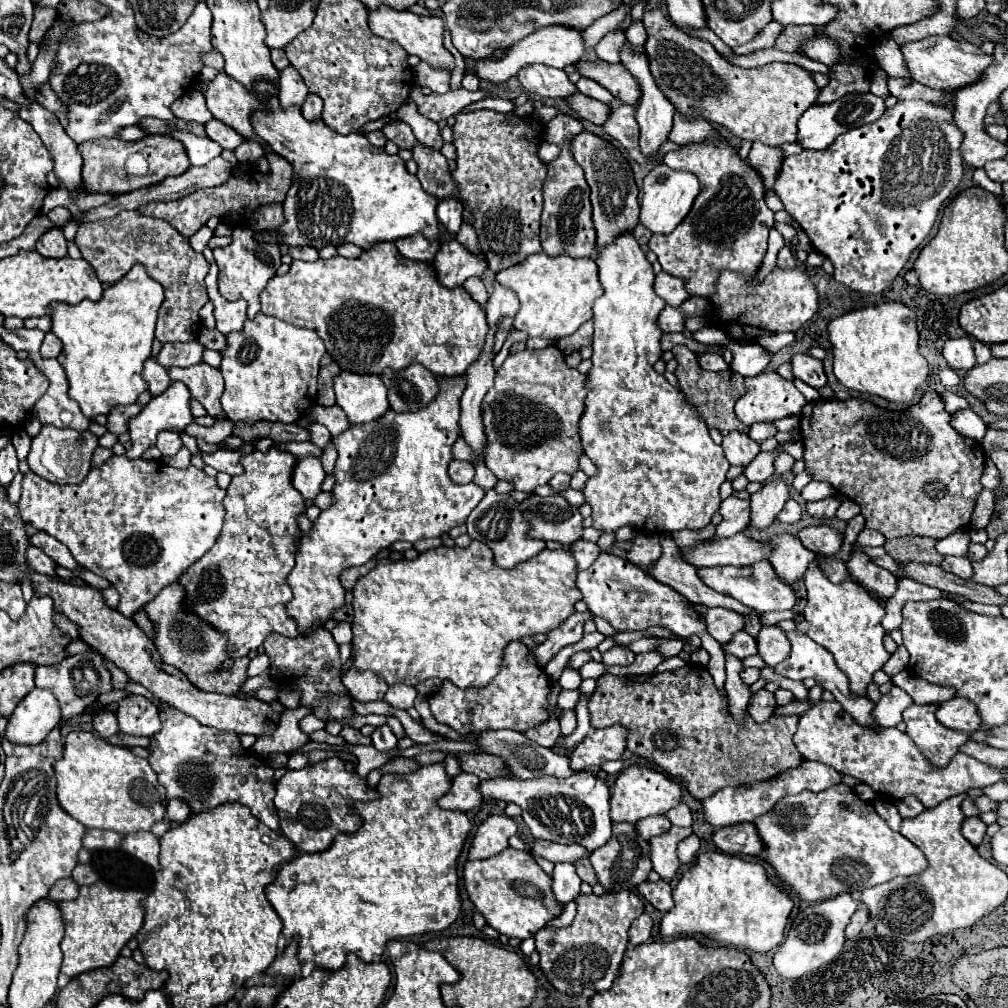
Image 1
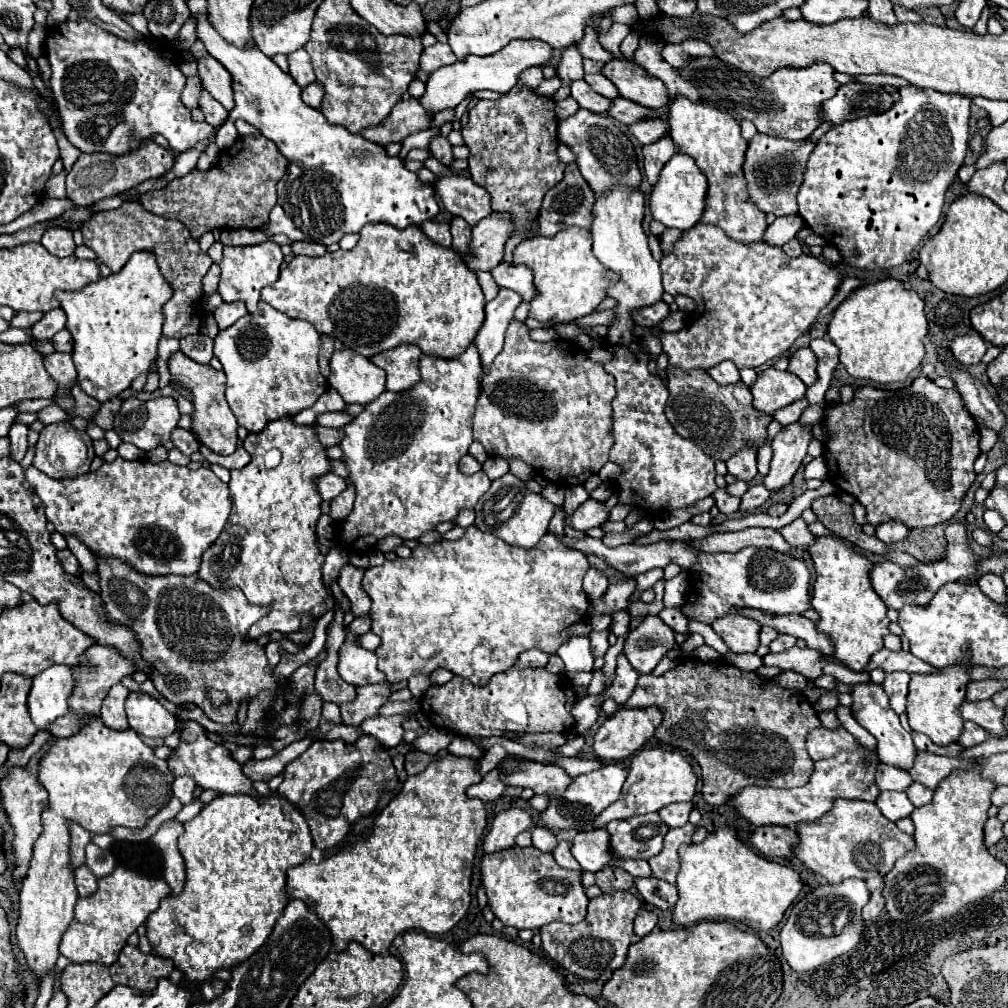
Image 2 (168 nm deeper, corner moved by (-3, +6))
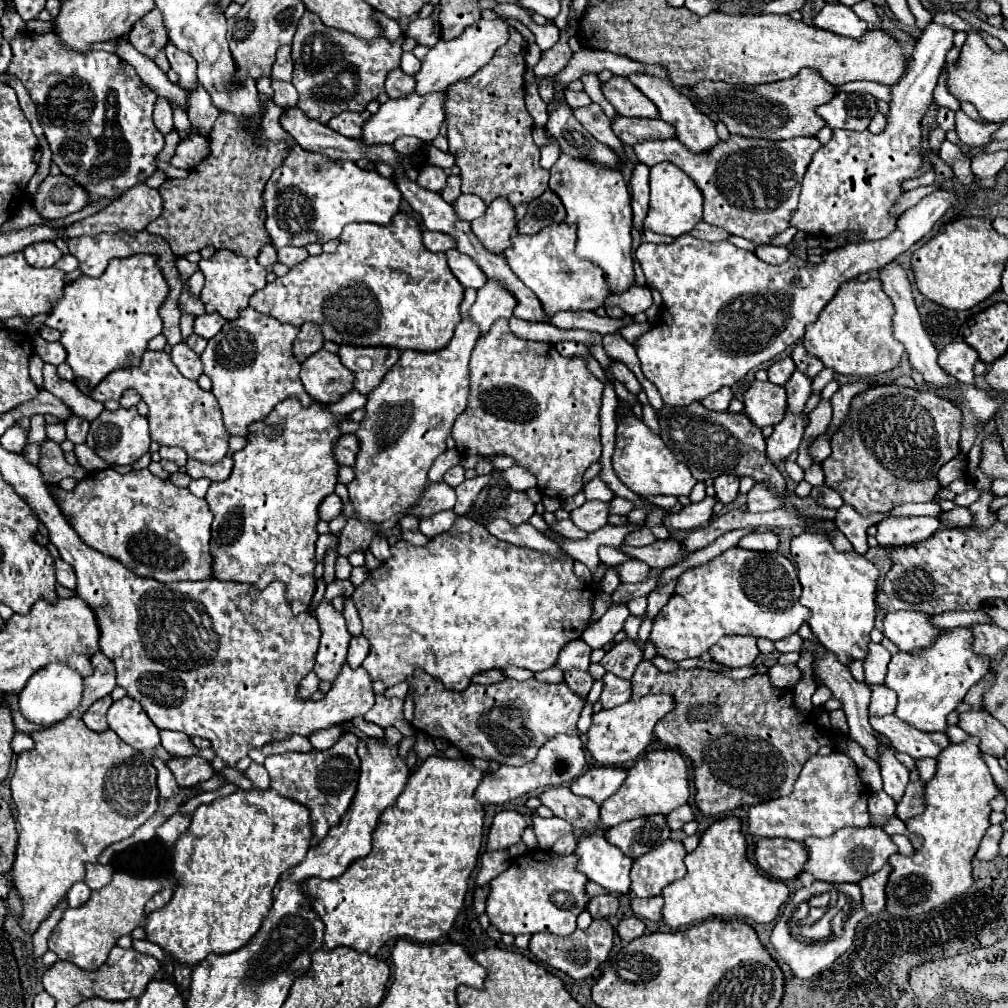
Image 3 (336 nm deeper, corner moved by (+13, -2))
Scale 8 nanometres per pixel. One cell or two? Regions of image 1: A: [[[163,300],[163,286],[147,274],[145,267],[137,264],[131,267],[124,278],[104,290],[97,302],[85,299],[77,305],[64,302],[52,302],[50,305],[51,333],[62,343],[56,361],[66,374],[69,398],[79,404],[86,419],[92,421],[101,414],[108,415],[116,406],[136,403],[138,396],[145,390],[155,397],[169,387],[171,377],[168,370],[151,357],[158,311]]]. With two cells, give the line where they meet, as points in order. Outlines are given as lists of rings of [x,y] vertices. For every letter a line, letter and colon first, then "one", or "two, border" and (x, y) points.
A: two, border (150, 356), (143, 363), (140, 371), (140, 376), (148, 389)

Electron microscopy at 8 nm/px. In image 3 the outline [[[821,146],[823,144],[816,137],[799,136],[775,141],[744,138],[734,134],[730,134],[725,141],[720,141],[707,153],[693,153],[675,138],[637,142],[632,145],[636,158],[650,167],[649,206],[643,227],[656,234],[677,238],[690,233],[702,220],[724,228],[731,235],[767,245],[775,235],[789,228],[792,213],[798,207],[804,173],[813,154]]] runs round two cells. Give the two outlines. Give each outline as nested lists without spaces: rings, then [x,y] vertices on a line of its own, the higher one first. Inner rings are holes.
[[[730,134],[728,139],[720,141],[713,150],[709,150],[707,153],[693,153],[675,138],[637,142],[632,145],[632,148],[638,161],[644,163],[644,165],[652,167],[659,162],[672,162],[694,179],[704,197],[703,222],[720,226],[731,235],[757,242],[759,245],[767,245],[768,241],[771,241],[775,235],[789,228],[792,213],[798,207],[804,173],[806,173],[806,168],[812,160],[813,154],[821,146],[823,144],[816,137],[799,136],[775,141],[744,138]]]
[[[659,162],[650,167],[649,174],[649,206],[643,227],[656,234],[680,237],[684,233],[690,233],[692,228],[703,217],[703,194],[696,186],[694,179],[688,176],[684,170],[678,168],[672,162]]]

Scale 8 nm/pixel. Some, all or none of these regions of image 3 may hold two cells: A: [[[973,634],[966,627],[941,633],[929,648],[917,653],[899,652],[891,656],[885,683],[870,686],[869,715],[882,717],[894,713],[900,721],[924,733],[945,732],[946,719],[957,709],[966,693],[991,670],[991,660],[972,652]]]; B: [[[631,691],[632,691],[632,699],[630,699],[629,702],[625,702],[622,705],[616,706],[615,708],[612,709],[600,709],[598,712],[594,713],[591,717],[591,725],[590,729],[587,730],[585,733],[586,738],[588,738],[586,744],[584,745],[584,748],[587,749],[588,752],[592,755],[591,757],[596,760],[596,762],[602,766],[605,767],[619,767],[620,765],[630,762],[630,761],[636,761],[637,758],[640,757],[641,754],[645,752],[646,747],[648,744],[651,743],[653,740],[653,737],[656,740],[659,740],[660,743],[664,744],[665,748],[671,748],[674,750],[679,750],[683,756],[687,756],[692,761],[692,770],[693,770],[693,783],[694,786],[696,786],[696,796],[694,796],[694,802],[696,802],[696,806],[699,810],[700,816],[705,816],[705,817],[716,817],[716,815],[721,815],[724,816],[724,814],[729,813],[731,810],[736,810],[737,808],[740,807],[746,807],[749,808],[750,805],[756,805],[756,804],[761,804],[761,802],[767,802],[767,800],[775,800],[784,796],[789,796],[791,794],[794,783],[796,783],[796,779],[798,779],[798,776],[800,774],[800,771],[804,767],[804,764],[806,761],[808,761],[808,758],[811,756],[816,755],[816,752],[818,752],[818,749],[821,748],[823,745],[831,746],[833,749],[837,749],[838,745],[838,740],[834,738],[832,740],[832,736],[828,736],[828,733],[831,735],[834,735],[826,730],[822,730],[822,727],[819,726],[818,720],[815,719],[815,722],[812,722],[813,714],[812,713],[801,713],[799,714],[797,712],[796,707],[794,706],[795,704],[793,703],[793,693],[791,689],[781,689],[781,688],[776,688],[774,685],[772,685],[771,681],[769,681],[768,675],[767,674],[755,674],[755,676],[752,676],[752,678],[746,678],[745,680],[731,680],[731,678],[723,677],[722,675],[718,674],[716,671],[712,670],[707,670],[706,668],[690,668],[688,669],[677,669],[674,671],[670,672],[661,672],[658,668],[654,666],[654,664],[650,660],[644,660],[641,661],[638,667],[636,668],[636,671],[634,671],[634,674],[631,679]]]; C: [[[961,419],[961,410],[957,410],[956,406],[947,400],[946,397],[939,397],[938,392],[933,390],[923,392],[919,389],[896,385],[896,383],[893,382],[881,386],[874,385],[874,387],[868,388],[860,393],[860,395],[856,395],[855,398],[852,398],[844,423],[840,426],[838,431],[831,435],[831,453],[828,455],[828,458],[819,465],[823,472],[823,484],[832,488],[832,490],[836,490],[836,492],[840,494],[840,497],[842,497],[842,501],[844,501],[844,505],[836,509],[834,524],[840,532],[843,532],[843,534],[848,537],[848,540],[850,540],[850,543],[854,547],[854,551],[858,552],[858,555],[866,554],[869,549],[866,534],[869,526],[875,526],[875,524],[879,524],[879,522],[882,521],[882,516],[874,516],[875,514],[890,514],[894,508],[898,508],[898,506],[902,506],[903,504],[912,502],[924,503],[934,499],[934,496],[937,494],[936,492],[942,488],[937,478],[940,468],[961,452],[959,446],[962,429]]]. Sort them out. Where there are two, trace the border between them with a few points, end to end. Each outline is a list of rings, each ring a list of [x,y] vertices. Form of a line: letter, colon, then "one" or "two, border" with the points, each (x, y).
A: two, border (884, 683), (896, 694), (894, 712)
B: two, border (633, 697), (663, 692), (672, 697), (674, 705), (654, 725), (653, 736)
C: two, border (844, 503), (848, 503), (860, 515), (873, 516)

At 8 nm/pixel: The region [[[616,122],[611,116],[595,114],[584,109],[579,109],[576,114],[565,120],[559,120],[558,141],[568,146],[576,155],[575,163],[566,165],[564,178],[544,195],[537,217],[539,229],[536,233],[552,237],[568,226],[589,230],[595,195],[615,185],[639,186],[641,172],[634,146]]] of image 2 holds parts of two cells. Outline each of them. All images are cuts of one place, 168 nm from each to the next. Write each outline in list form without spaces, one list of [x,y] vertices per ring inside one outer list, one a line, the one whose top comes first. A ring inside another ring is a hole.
[[[579,109],[576,114],[565,120],[559,120],[558,141],[568,146],[576,155],[575,164],[595,195],[611,186],[638,187],[641,183],[641,172],[634,146],[629,136],[620,130],[616,122],[617,120],[611,116],[595,114],[584,109]]]
[[[575,163],[566,165],[564,178],[544,195],[537,217],[539,229],[536,233],[552,237],[568,226],[578,226],[589,230],[592,221],[593,202],[595,202],[595,192],[591,190],[588,182],[582,177],[578,165]]]

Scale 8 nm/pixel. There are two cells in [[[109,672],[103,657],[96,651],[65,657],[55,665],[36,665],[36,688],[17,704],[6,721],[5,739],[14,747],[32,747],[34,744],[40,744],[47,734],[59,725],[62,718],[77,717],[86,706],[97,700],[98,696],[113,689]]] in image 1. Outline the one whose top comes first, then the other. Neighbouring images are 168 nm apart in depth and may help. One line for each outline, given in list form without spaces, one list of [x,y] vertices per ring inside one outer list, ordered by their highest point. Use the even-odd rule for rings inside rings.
[[[96,651],[83,652],[71,657],[65,657],[55,665],[36,665],[34,682],[36,688],[47,689],[53,693],[60,707],[62,718],[77,717],[103,693],[113,689],[112,676],[105,667],[103,657]]]
[[[35,688],[17,704],[6,721],[5,739],[14,747],[32,747],[40,744],[61,719],[53,693]]]

